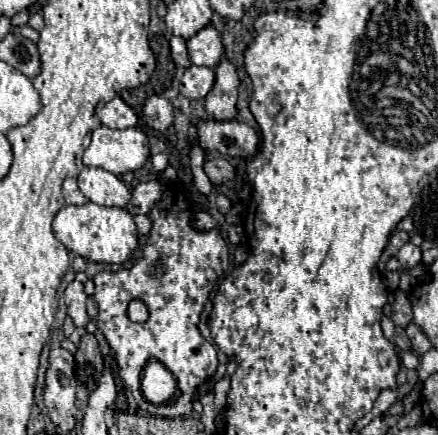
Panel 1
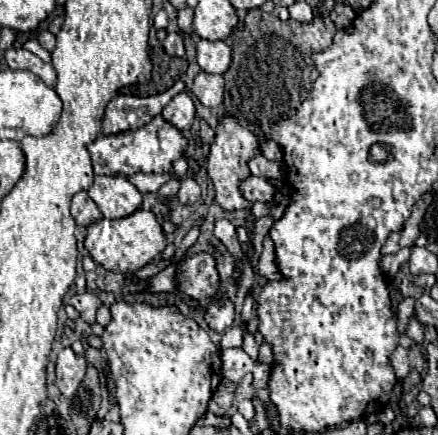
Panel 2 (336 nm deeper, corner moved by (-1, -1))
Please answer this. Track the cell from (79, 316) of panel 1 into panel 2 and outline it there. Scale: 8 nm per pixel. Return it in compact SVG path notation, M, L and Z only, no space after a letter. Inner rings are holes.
M85 292L85 294L75 294L67 300L79 314L85 322L89 324L95 324L95 314L97 314L97 308L101 306L101 300L99 296L95 296L93 292Z

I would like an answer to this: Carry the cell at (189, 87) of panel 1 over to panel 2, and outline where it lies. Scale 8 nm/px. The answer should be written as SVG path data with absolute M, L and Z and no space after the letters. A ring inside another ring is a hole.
M199 72L193 82L193 94L207 108L217 108L223 102L223 76Z

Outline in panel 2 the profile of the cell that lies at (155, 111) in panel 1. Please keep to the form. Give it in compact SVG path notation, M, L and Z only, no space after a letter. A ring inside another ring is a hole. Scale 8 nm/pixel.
M181 92L181 94L177 94L177 96L163 108L161 116L163 116L167 122L175 124L179 130L189 130L191 124L193 124L193 120L195 120L195 104L193 104L193 100L189 98L187 92Z

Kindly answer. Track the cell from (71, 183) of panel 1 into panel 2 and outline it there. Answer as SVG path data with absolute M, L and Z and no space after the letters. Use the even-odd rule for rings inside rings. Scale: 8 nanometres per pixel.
M79 192L73 196L73 202L71 202L71 216L73 220L77 222L77 226L81 228L87 228L89 224L101 220L101 212L97 208L97 204L89 198L87 192Z

